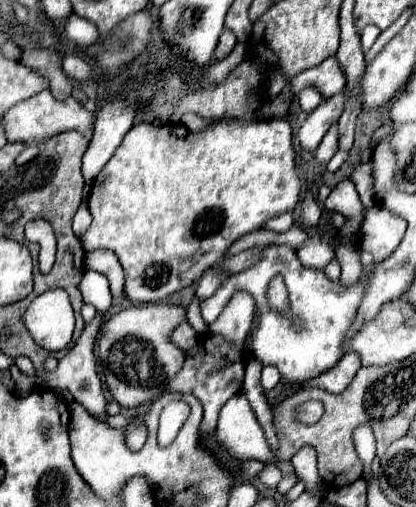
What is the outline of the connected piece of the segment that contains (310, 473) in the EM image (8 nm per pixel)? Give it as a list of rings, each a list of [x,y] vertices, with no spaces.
[[[302,447],[294,457],[292,457],[292,465],[296,469],[298,479],[302,479],[306,483],[306,491],[322,491],[322,481],[316,473],[316,453],[310,447]]]

